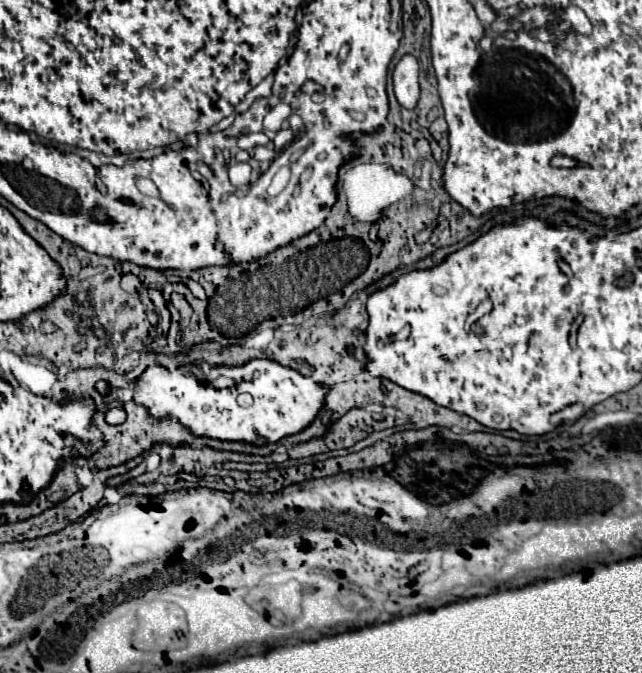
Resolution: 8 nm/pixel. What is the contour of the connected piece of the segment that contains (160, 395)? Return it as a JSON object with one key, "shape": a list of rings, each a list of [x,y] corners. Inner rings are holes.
{"shape":[[[251,360],[245,366],[213,368],[213,374],[229,376],[239,382],[237,388],[227,390],[215,390],[211,384],[199,382],[197,368],[199,364],[187,364],[185,372],[183,366],[179,366],[175,372],[169,372],[163,366],[149,366],[137,382],[137,390],[133,396],[135,402],[147,406],[153,416],[161,414],[179,418],[197,436],[243,440],[249,444],[279,442],[283,436],[295,434],[309,426],[325,406],[325,386],[273,360]],[[239,392],[251,394],[253,404],[241,408],[237,404]]]}

